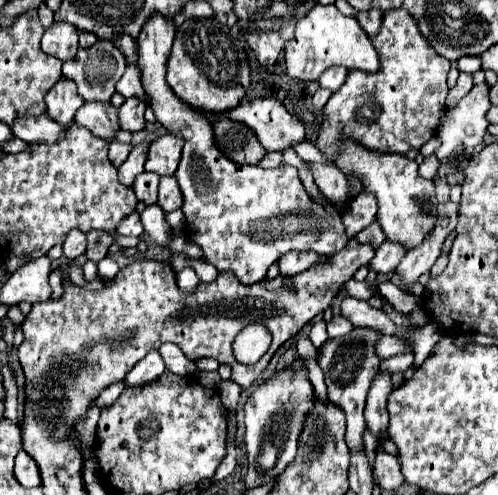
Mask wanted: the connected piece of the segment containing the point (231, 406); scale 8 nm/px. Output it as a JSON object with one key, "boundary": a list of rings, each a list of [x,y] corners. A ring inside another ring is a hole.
{"boundary":[[[226,380],[226,382],[220,384],[220,398],[222,398],[222,404],[224,404],[224,408],[228,412],[234,412],[236,410],[240,392],[242,392],[242,388],[236,382],[232,382],[232,380]]]}

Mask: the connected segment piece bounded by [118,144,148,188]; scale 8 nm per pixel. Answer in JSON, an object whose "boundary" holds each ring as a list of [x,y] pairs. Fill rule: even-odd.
{"boundary":[[[146,144],[134,146],[132,152],[130,152],[130,156],[128,156],[128,160],[118,166],[118,180],[122,180],[122,184],[126,184],[128,188],[132,188],[134,178],[144,172],[146,152],[148,152],[148,146]]]}

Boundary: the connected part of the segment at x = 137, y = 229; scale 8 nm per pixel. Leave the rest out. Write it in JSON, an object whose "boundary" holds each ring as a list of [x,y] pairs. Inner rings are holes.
{"boundary":[[[137,212],[130,214],[126,220],[122,220],[122,224],[118,224],[118,230],[116,230],[116,234],[122,234],[122,236],[140,236],[143,232],[140,214]]]}

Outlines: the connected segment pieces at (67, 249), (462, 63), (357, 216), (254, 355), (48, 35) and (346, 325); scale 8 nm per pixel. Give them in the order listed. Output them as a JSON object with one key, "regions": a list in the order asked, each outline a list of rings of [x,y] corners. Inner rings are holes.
{"regions":[[[[72,230],[64,242],[64,256],[74,260],[74,258],[82,256],[84,250],[86,250],[86,234],[82,234],[80,230]]],[[[464,56],[464,58],[460,58],[458,60],[458,70],[462,70],[462,72],[476,72],[476,70],[480,70],[482,66],[480,66],[480,56]]],[[[360,192],[352,198],[350,206],[342,214],[342,222],[346,226],[348,238],[354,238],[362,228],[372,224],[376,220],[376,200],[372,194]]],[[[248,324],[236,334],[232,342],[232,352],[240,364],[254,364],[266,354],[268,346],[270,346],[270,332],[266,330],[266,326]]],[[[54,22],[42,36],[42,50],[62,62],[70,60],[78,52],[78,32],[72,24]]],[[[334,314],[334,316],[332,316],[332,320],[328,320],[328,322],[326,322],[326,326],[328,326],[328,336],[330,336],[330,338],[346,336],[346,334],[352,330],[350,320],[346,320],[346,318],[344,318],[344,316],[340,316],[340,314]]]]}

